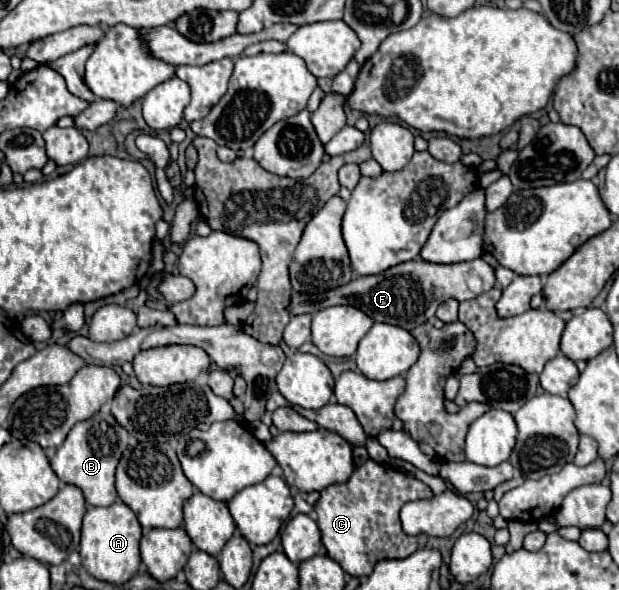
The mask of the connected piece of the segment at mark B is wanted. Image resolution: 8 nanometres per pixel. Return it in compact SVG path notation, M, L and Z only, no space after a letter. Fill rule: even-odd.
M105 408L89 420L83 420L71 428L63 446L57 448L57 454L51 460L51 468L55 470L61 482L79 486L89 506L111 506L113 502L117 502L115 468L123 450L127 448L127 438L129 434L117 426L109 410Z

